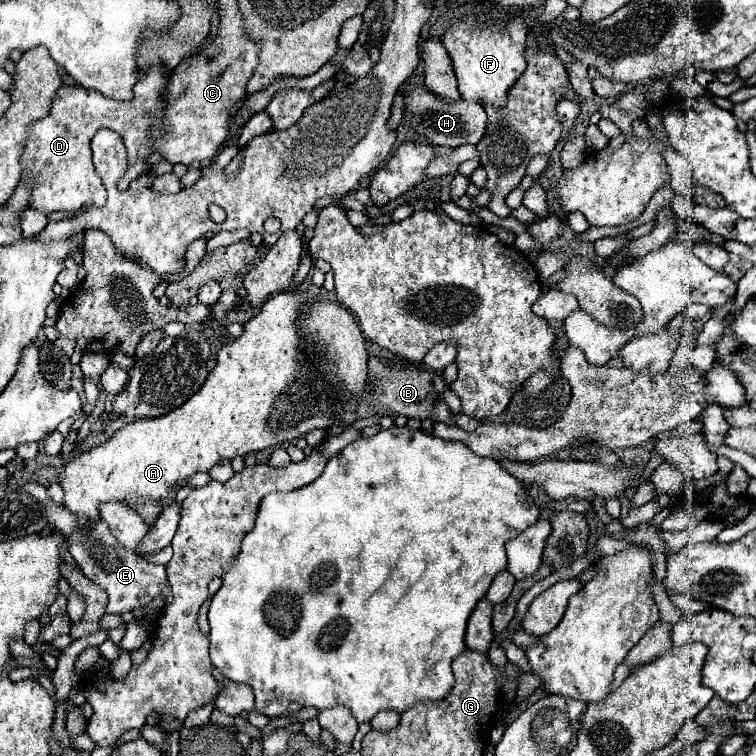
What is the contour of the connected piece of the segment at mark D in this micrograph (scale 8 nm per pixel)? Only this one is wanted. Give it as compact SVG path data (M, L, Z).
M154 66L148 72L140 72L140 82L134 86L134 98L128 102L118 102L114 98L98 96L98 92L86 90L82 86L62 86L52 102L50 114L46 118L30 124L30 128L28 128L26 152L22 156L22 164L24 164L24 178L32 182L30 206L38 212L50 214L50 212L80 212L86 206L102 206L106 202L106 188L92 164L92 150L90 150L90 142L92 142L94 134L102 128L114 130L128 142L128 168L126 168L126 174L118 182L118 190L126 190L134 178L148 172L150 166L144 162L144 158L148 156L148 148L146 148L148 140L146 138L150 138L150 122L148 122L146 114L162 108L162 94L164 94L166 82L168 82L166 72L160 66Z

